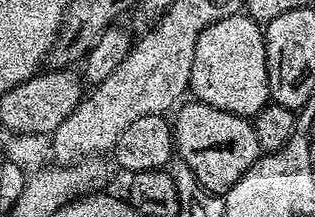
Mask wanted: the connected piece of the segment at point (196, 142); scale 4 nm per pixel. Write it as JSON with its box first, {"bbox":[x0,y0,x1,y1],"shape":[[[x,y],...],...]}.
{"bbox":[172,104,264,195],"shape":[[[183,104],[177,110],[177,113],[179,112],[178,122],[175,120],[172,125],[177,156],[184,163],[188,163],[188,167],[196,175],[196,179],[200,179],[206,192],[225,195],[230,192],[232,187],[236,187],[236,183],[240,183],[240,179],[244,179],[244,175],[251,167],[258,164],[264,153],[261,143],[258,142],[253,124],[247,118],[238,117],[234,113],[225,113],[211,105],[193,104]]]}

